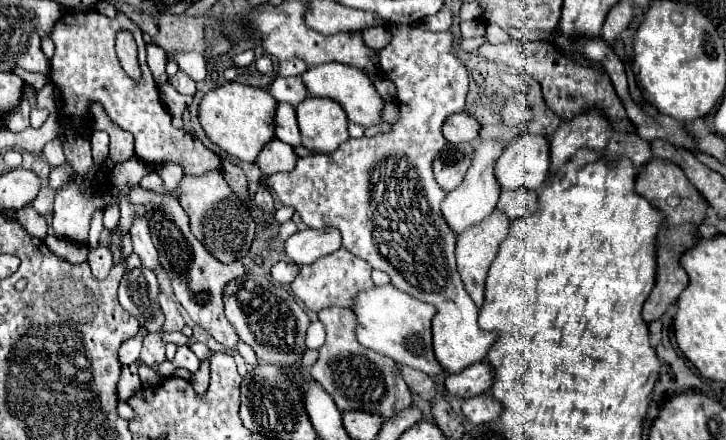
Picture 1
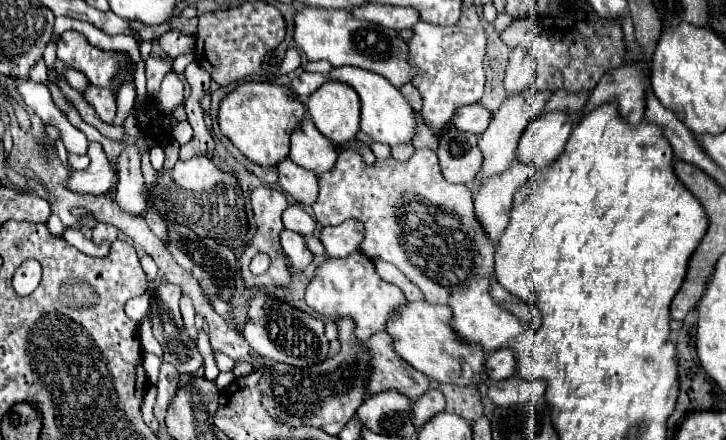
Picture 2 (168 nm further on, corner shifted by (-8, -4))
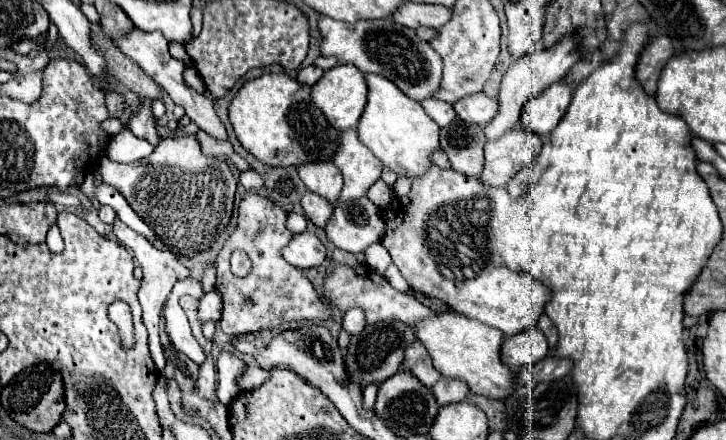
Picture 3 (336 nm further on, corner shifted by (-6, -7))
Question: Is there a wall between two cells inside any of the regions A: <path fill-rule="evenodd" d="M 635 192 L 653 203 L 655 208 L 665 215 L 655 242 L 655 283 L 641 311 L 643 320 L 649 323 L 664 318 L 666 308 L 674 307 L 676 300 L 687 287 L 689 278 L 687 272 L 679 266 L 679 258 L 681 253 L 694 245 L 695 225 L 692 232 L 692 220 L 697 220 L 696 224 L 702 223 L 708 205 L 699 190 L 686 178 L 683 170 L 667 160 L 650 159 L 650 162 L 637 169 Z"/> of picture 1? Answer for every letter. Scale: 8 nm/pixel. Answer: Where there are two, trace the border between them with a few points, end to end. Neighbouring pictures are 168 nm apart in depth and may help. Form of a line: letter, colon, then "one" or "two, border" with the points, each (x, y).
A: one

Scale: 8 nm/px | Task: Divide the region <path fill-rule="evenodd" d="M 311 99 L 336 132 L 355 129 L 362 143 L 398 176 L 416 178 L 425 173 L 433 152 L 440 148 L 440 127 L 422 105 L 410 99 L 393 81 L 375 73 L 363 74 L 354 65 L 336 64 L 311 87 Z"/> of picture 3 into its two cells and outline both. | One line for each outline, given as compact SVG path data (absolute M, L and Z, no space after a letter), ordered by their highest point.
M336 64L335 67L326 71L322 78L311 87L311 99L315 106L321 111L336 132L343 133L348 130L357 129L367 102L367 85L365 74L359 71L354 65Z
M365 74L367 102L356 131L362 143L367 144L372 153L398 176L416 178L425 173L432 161L433 152L440 148L440 127L422 105L410 99L393 81L386 77Z

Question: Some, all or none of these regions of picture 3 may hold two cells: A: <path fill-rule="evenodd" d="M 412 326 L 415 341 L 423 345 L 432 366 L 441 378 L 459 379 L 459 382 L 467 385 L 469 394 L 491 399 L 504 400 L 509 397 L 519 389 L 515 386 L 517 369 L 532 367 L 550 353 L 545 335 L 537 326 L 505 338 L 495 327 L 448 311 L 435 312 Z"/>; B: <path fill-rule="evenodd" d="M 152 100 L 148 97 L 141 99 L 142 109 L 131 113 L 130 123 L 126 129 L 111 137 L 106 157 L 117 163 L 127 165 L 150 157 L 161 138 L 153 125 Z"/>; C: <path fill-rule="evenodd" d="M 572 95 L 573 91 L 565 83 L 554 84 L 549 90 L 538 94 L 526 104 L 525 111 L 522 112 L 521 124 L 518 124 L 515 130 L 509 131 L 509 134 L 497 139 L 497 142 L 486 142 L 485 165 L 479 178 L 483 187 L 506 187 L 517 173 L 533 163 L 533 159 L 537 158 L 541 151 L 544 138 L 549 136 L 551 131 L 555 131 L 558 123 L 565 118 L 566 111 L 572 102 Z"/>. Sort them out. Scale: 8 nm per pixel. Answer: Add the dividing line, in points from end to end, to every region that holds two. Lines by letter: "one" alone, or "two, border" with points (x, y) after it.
A: two, border (505, 338), (500, 345), (499, 358), (504, 364), (515, 371)
B: two, border (126, 129), (129, 129), (140, 138), (144, 138), (154, 148)
C: two, border (521, 123), (525, 130), (537, 135), (542, 140)

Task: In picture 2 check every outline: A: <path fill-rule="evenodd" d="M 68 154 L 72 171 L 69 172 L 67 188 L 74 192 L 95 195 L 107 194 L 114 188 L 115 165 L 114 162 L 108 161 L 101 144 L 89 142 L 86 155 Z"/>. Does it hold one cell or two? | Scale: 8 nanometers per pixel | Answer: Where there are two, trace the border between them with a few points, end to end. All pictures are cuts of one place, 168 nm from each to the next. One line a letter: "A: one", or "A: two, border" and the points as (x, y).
A: two, border (87, 153), (90, 160), (88, 165), (84, 169), (72, 171)

